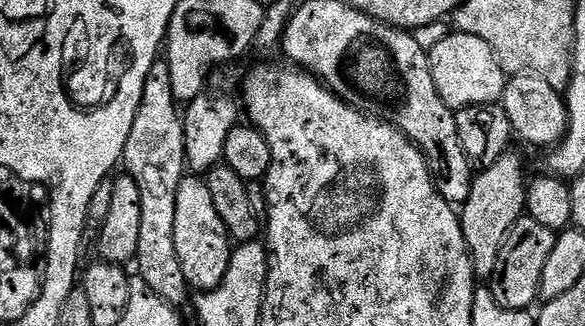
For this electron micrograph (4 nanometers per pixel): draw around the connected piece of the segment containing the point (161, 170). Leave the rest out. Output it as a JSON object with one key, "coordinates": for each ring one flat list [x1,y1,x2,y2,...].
{"coordinates":[[159,58,152,70,148,70,140,110,136,110,136,122,132,122,132,134,128,134,128,146,124,146,121,163,125,175,131,176,136,186,140,186,137,279,143,280,157,296,175,306,181,306,188,293,184,270,180,270,180,258,176,258,176,190,187,171,182,118,180,102,172,94,170,63]]}

